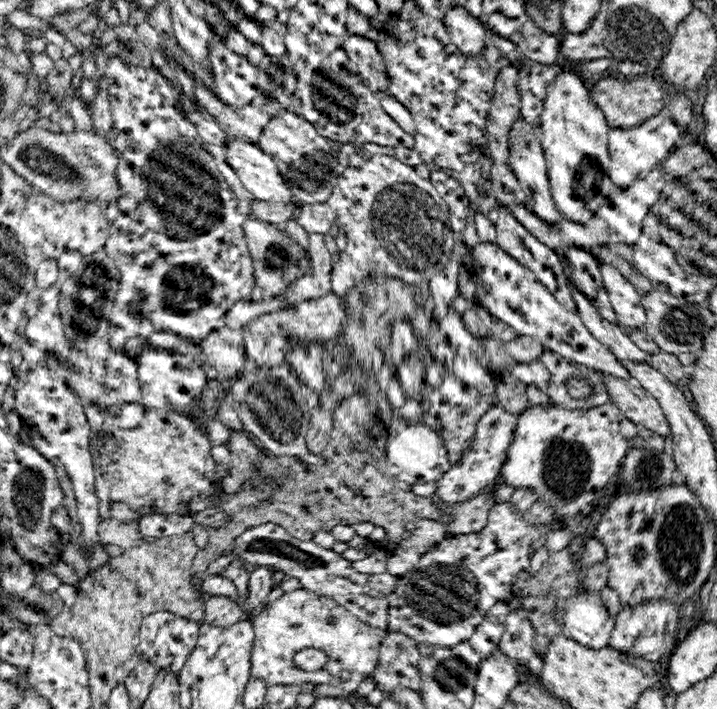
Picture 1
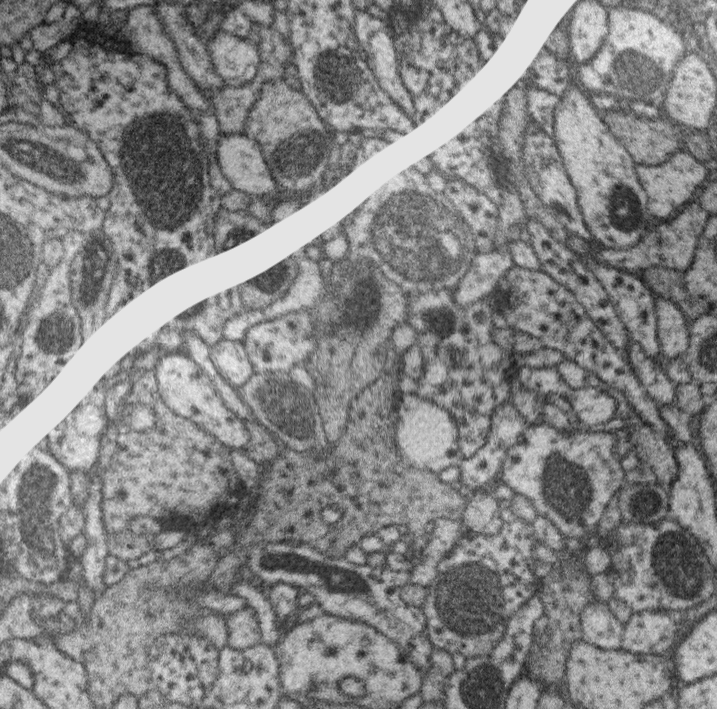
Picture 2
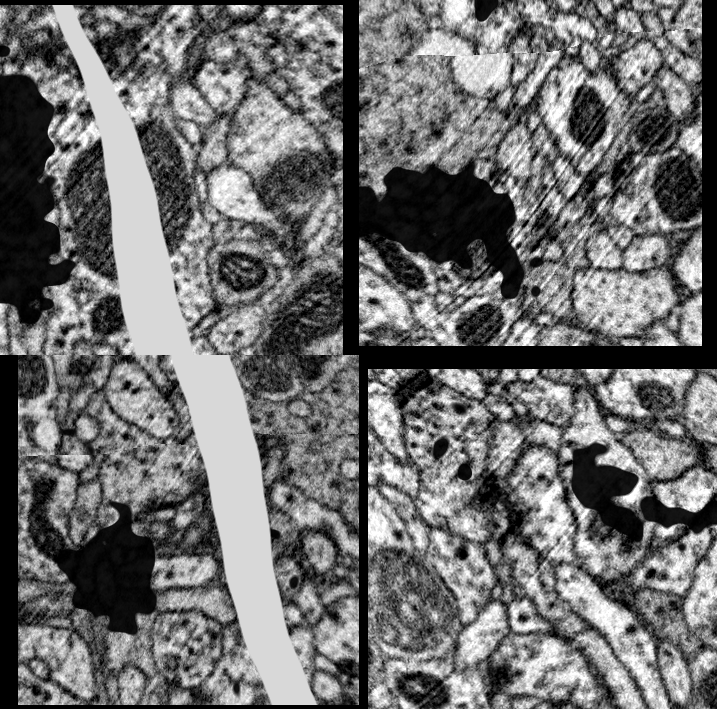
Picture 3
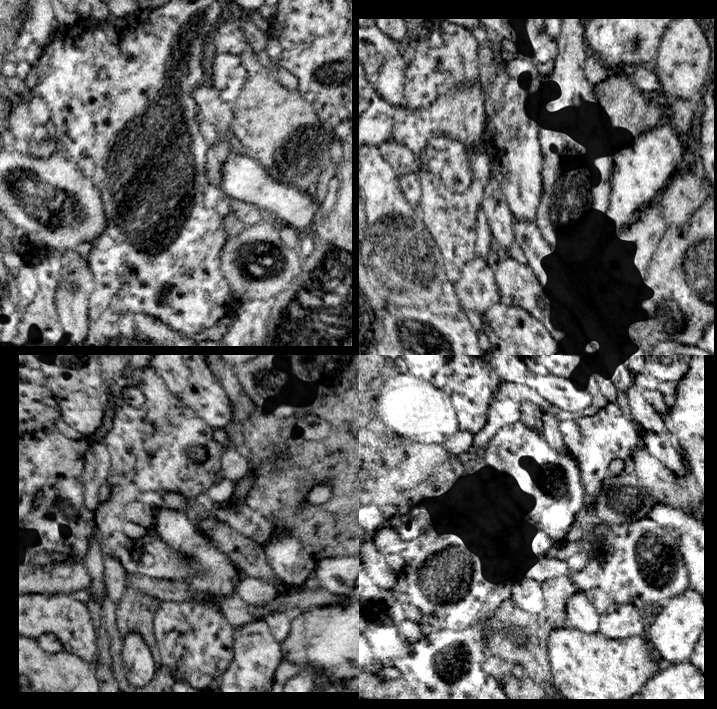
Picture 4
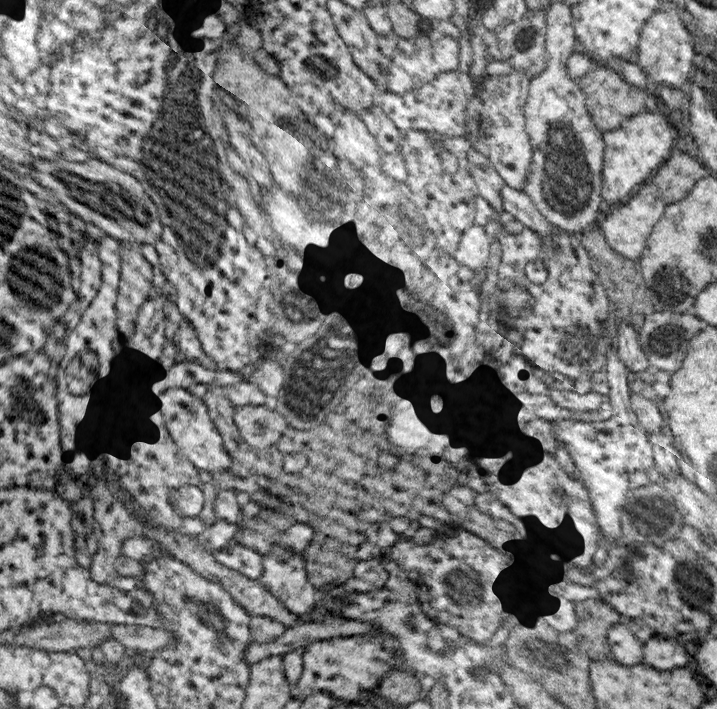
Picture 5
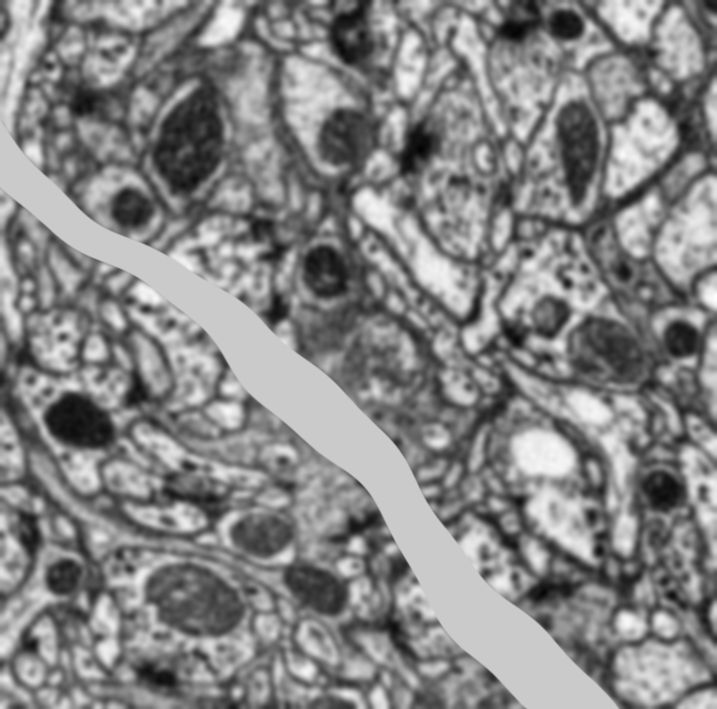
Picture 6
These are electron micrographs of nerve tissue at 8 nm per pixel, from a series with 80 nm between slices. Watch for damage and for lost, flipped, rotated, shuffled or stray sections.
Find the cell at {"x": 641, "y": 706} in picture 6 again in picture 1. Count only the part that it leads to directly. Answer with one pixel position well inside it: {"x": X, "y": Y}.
{"x": 599, "y": 686}

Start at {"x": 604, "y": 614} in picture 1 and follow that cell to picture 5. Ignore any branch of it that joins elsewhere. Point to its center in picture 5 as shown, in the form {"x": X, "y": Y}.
{"x": 624, "y": 647}

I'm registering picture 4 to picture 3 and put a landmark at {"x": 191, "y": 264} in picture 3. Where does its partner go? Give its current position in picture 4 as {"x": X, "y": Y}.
{"x": 194, "y": 258}

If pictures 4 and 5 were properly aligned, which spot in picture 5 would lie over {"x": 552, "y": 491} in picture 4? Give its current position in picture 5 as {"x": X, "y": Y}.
{"x": 564, "y": 502}

